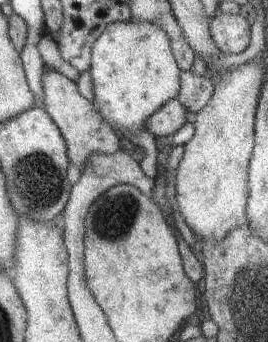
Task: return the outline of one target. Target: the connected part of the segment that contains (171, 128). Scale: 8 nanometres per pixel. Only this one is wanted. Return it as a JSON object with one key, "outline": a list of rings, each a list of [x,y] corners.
{"outline":[[[177,99],[163,105],[146,124],[149,133],[157,136],[172,137],[187,122],[187,109]]]}

